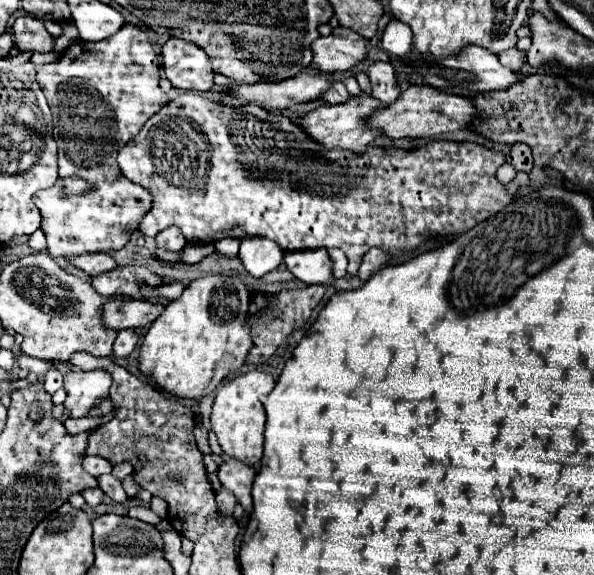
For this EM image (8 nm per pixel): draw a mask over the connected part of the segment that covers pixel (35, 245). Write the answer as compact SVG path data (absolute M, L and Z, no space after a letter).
M37 229L29 236L28 244L36 251L42 251L46 249L46 238L41 229Z

